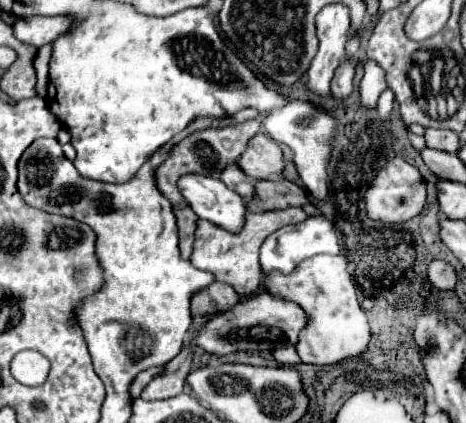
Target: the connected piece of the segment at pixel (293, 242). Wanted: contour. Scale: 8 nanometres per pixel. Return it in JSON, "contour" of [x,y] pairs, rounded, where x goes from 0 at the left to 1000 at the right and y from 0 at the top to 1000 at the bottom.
{"contour":[[[691,504],[661,508],[657,522],[635,527],[635,532],[614,532],[609,541],[597,541],[592,551],[571,560],[567,579],[558,584],[558,626],[562,626],[567,645],[575,645],[584,636],[597,636],[605,645],[622,645],[644,617],[652,617],[661,608],[674,608],[682,600],[738,600],[738,584],[727,572],[730,558],[717,530],[708,527]]]}

